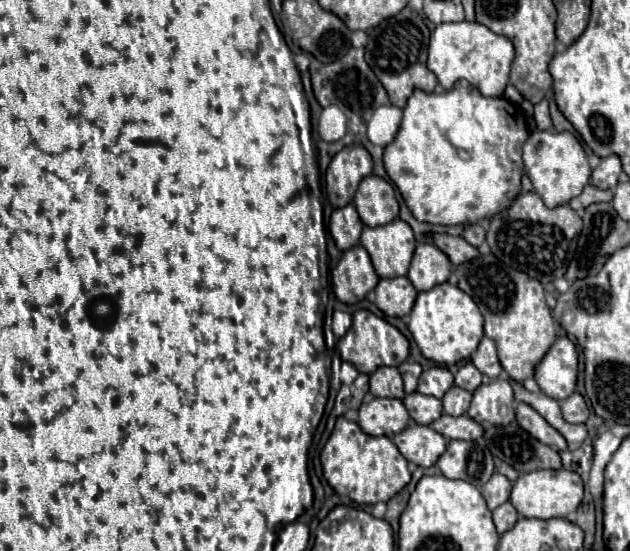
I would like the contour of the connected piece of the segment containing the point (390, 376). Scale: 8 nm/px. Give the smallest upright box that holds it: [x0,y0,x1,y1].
[369,366,405,400]

